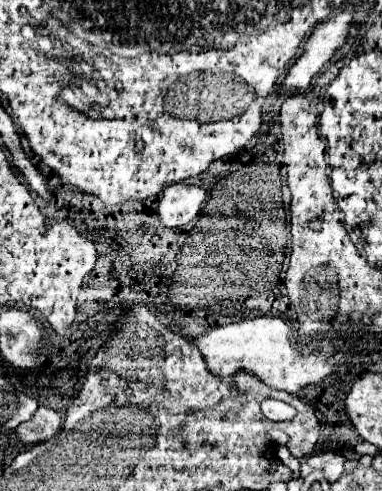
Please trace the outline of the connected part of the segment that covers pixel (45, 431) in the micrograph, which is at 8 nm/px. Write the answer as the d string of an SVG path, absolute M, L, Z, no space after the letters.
M41 405L35 411L31 421L17 427L17 437L19 437L21 445L33 445L33 443L49 441L51 437L61 433L61 425L63 425L61 415L55 409Z

